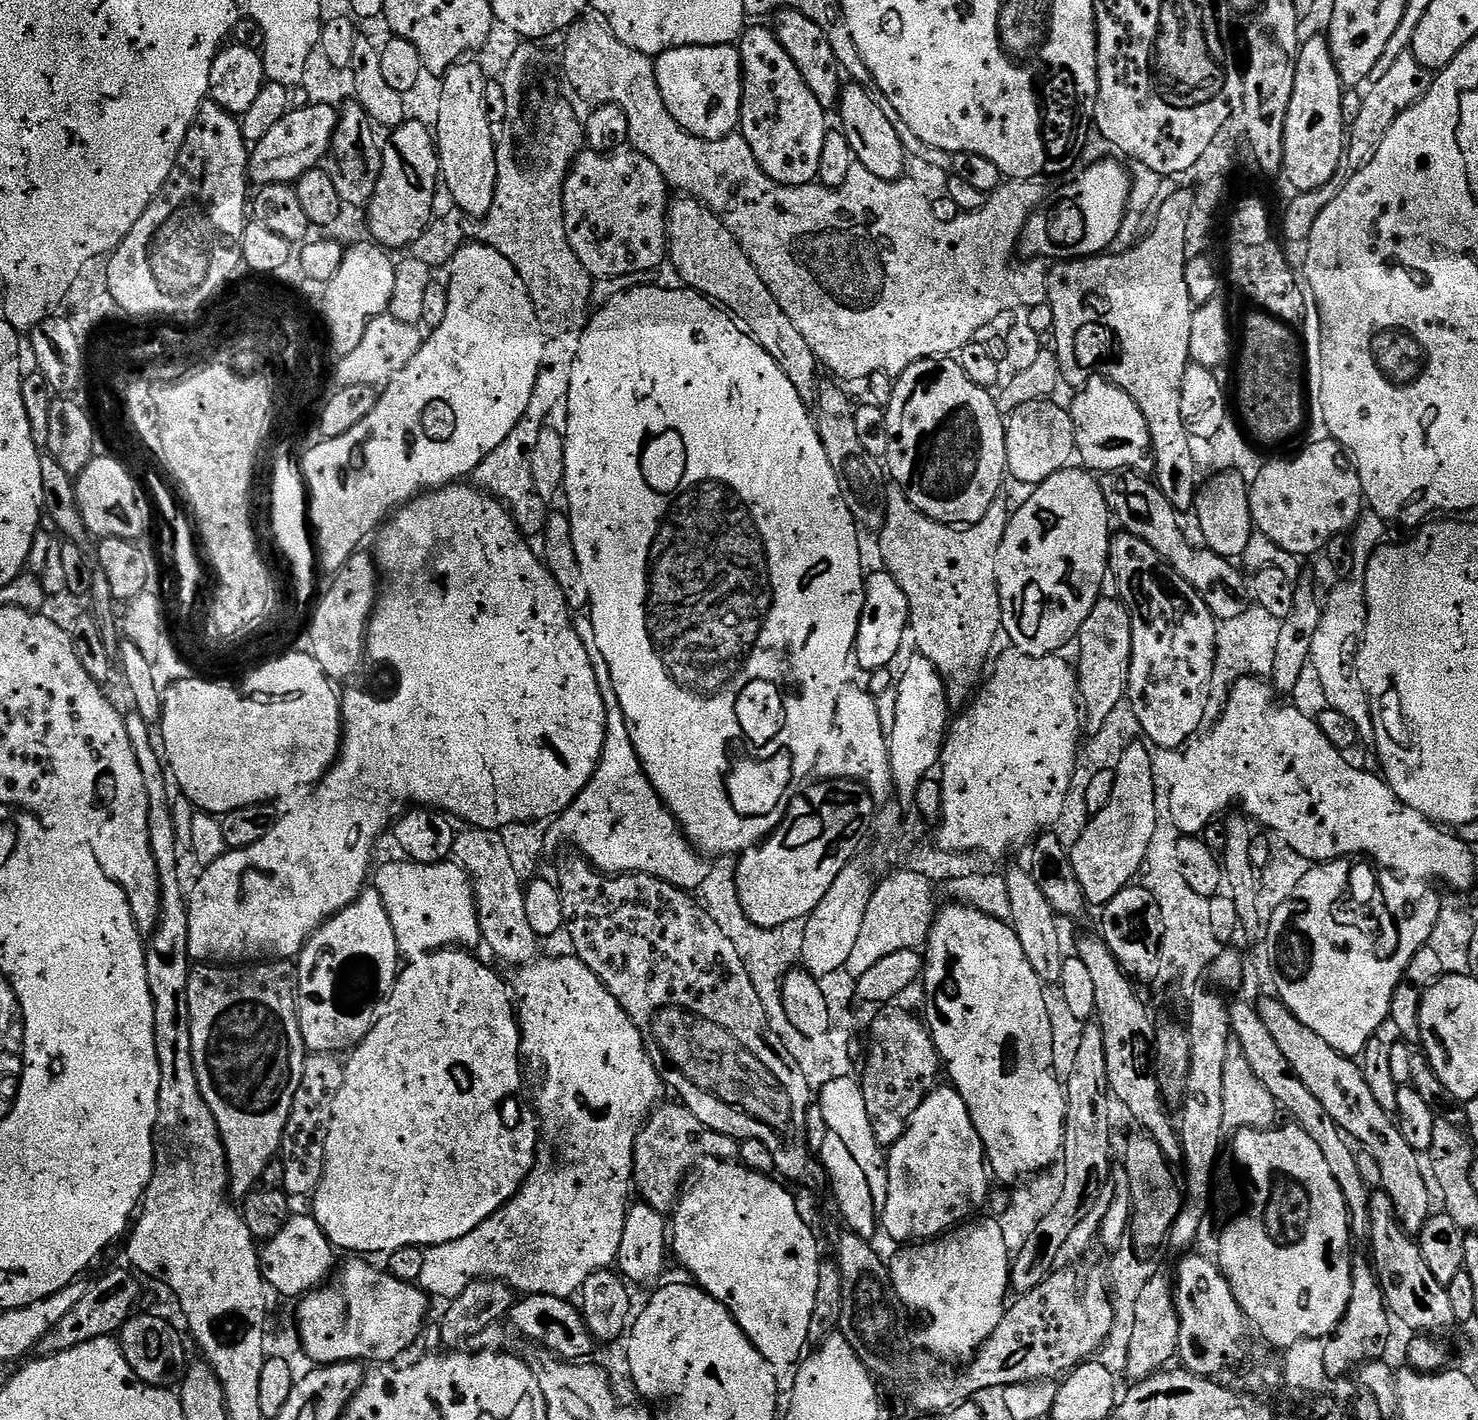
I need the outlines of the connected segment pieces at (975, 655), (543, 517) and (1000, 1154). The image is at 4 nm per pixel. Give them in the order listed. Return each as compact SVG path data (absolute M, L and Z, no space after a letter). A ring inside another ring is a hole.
M892 482L886 488L884 525L881 528L884 531L884 556L887 557L888 564L891 564L890 571L894 582L902 586L902 594L906 594L908 599L908 622L911 639L912 636L916 639L915 651L934 662L944 688L948 691L948 707L952 710L963 709L977 691L989 663L988 651L996 640L996 632L998 636L1002 628L996 559L1000 543L1008 529L1009 519L1010 508L1003 504L1003 499L997 498L990 510L986 510L986 518L976 524L940 524L919 512L908 501L907 494L900 489L899 484Z
M538 386L534 390L532 401L525 410L524 417L510 430L510 434L496 449L484 456L483 462L475 468L472 475L473 483L477 487L505 504L505 507L512 512L521 532L528 538L539 537L543 533L550 511L547 501L538 494L535 488L530 460L531 448L538 440L540 428L546 424L543 400L547 396L548 392L544 386Z
M951 902L939 909L936 919L932 922L932 929L928 932L926 949L923 953L922 985L924 984L924 996L928 1001L924 1004L923 1015L926 1017L926 1027L932 1034L932 1041L936 1052L940 1056L940 1063L946 1069L946 1076L950 1079L951 1087L966 1102L970 1110L970 1118L982 1142L986 1153L986 1163L1000 1180L1012 1180L1023 1172L1036 1172L1044 1168L1052 1159L1061 1155L1064 1146L1064 1123L1067 1116L1067 1098L1065 1085L1061 1077L1056 1077L1052 1069L1052 1016L1048 1013L1048 1000L1044 997L1045 985L1041 984L1038 974L1034 974L1034 966L1026 959L1022 950L1022 942L1018 942L1018 934L1014 934L1011 923L994 918L990 914L984 914L974 907L963 902Z

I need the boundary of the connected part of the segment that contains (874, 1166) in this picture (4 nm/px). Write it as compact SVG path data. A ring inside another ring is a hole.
M852 1076L831 1078L819 1089L818 1094L820 1094L820 1112L827 1125L827 1131L836 1133L838 1138L841 1138L842 1142L849 1147L850 1154L857 1159L858 1166L865 1172L876 1210L882 1212L889 1194L887 1155L883 1147L878 1144L877 1136L870 1123L863 1085Z

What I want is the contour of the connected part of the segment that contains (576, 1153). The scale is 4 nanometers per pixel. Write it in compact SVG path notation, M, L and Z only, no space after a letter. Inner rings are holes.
M567 955L553 960L533 959L517 967L516 977L510 980L518 1001L522 1071L542 1133L536 1165L523 1186L486 1222L454 1242L433 1244L424 1252L418 1284L429 1297L460 1296L473 1280L491 1278L504 1281L522 1294L572 1298L590 1274L616 1264L623 1222L630 1207L628 1188L630 1192L634 1184L632 1159L636 1135L661 1103L662 1081L642 1042L642 1034L638 1034L638 1026L630 1022L618 998L610 994L600 976L583 964L579 956Z

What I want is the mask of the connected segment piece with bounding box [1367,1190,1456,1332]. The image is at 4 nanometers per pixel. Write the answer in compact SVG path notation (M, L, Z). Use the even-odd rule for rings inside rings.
M1382 1190L1373 1191L1369 1198L1369 1234L1372 1242L1372 1258L1370 1265L1376 1273L1376 1283L1384 1295L1384 1305L1389 1313L1414 1332L1430 1332L1455 1325L1450 1294L1447 1287L1430 1274L1430 1266L1426 1266L1426 1258L1422 1258L1419 1243L1404 1231L1400 1219L1396 1217L1394 1202ZM1442 1311L1442 1316L1433 1316Z

